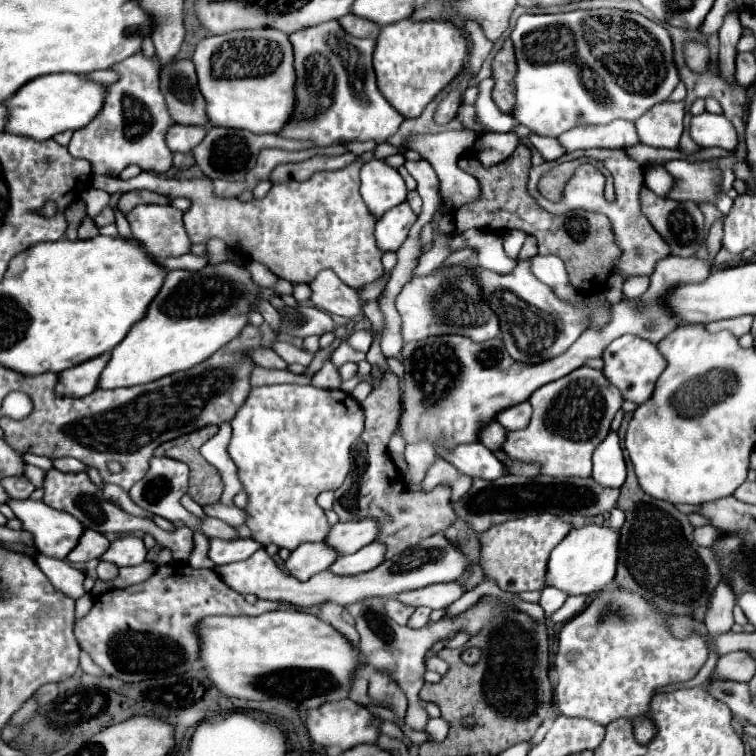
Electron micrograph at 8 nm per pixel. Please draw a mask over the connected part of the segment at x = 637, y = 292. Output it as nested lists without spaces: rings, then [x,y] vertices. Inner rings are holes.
[[[634,275],[634,277],[630,277],[630,281],[626,281],[626,285],[624,285],[624,297],[628,297],[628,299],[638,299],[638,297],[648,289],[648,285],[650,285],[650,279],[648,279],[648,277],[638,277],[638,275]]]

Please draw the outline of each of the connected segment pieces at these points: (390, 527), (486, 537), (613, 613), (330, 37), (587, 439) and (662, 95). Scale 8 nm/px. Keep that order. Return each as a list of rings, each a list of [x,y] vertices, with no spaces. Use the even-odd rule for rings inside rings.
[[[378,299],[368,301],[364,305],[364,315],[372,323],[372,331],[376,333],[374,343],[368,351],[368,363],[380,367],[382,381],[360,405],[364,411],[364,433],[350,449],[352,467],[346,481],[336,489],[334,511],[338,513],[340,521],[352,521],[354,517],[382,517],[382,533],[378,541],[382,541],[388,551],[386,559],[402,553],[408,547],[418,545],[422,539],[442,533],[448,525],[456,521],[456,513],[450,509],[450,489],[446,485],[438,485],[430,493],[412,493],[406,489],[398,467],[392,463],[388,455],[388,441],[396,431],[398,415],[400,415],[400,397],[398,397],[398,377],[390,371],[386,357],[380,351],[380,339],[384,331],[384,315],[380,311]]]
[[[536,513],[490,527],[480,535],[480,561],[484,577],[510,593],[542,591],[546,587],[548,553],[568,535],[570,523],[552,513]]]
[[[616,585],[614,589],[608,587],[598,593],[588,603],[588,607],[572,617],[560,631],[560,649],[554,661],[558,673],[556,695],[560,713],[566,717],[592,719],[600,725],[608,725],[618,717],[634,717],[634,733],[638,741],[650,741],[650,737],[654,737],[654,725],[646,719],[646,713],[656,689],[668,683],[680,683],[696,677],[708,659],[708,647],[700,637],[676,641],[670,637],[670,629],[664,625],[664,619],[666,615],[658,613],[646,599],[628,591],[618,591]]]
[[[324,21],[324,23],[318,23],[314,27],[306,27],[306,29],[300,29],[296,33],[290,35],[290,41],[294,45],[294,65],[298,69],[298,109],[290,121],[290,125],[286,125],[286,129],[280,131],[282,137],[292,137],[292,139],[312,139],[316,145],[334,145],[334,143],[350,143],[350,141],[376,141],[376,143],[384,143],[388,141],[400,127],[400,123],[404,121],[404,117],[382,97],[378,85],[376,85],[376,73],[374,73],[374,67],[372,67],[372,53],[374,53],[374,47],[376,47],[376,39],[358,39],[358,37],[352,37],[348,35],[342,25],[338,21]]]
[[[584,367],[554,383],[542,385],[530,395],[528,403],[532,405],[532,419],[528,427],[510,431],[502,451],[522,463],[540,463],[540,475],[590,477],[590,457],[606,439],[610,423],[624,403],[620,389],[610,385],[602,371]]]
[[[590,9],[590,11],[570,11],[570,13],[556,13],[556,15],[522,15],[512,31],[512,41],[516,49],[518,59],[518,77],[516,77],[516,111],[512,113],[522,125],[530,127],[538,135],[546,137],[558,137],[564,131],[570,131],[578,125],[606,125],[614,119],[626,119],[636,121],[642,117],[652,105],[662,103],[668,99],[668,95],[678,85],[678,71],[672,61],[672,39],[668,31],[650,19],[646,19],[640,13],[632,11],[620,11],[620,9]]]

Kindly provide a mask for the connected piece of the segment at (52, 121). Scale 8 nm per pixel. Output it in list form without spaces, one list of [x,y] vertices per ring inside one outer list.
[[[60,73],[60,75],[42,75],[30,83],[26,83],[10,101],[8,107],[8,133],[18,133],[24,137],[32,137],[36,141],[44,141],[62,131],[76,131],[86,127],[100,111],[106,99],[106,85],[90,81],[84,75]]]

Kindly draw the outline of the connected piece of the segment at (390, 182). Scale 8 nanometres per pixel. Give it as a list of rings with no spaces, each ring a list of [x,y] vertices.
[[[382,159],[366,161],[362,167],[360,195],[374,219],[380,219],[388,209],[406,201],[406,183],[400,173],[388,167]]]

